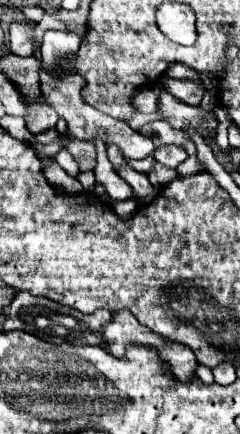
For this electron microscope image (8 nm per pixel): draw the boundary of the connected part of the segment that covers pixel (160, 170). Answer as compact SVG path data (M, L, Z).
M155 163L149 171L147 171L147 179L149 179L149 183L159 191L161 187L165 187L165 183L169 183L169 181L173 181L177 177L177 171L175 169L169 169L169 167L165 167L165 165L161 165L161 163Z

